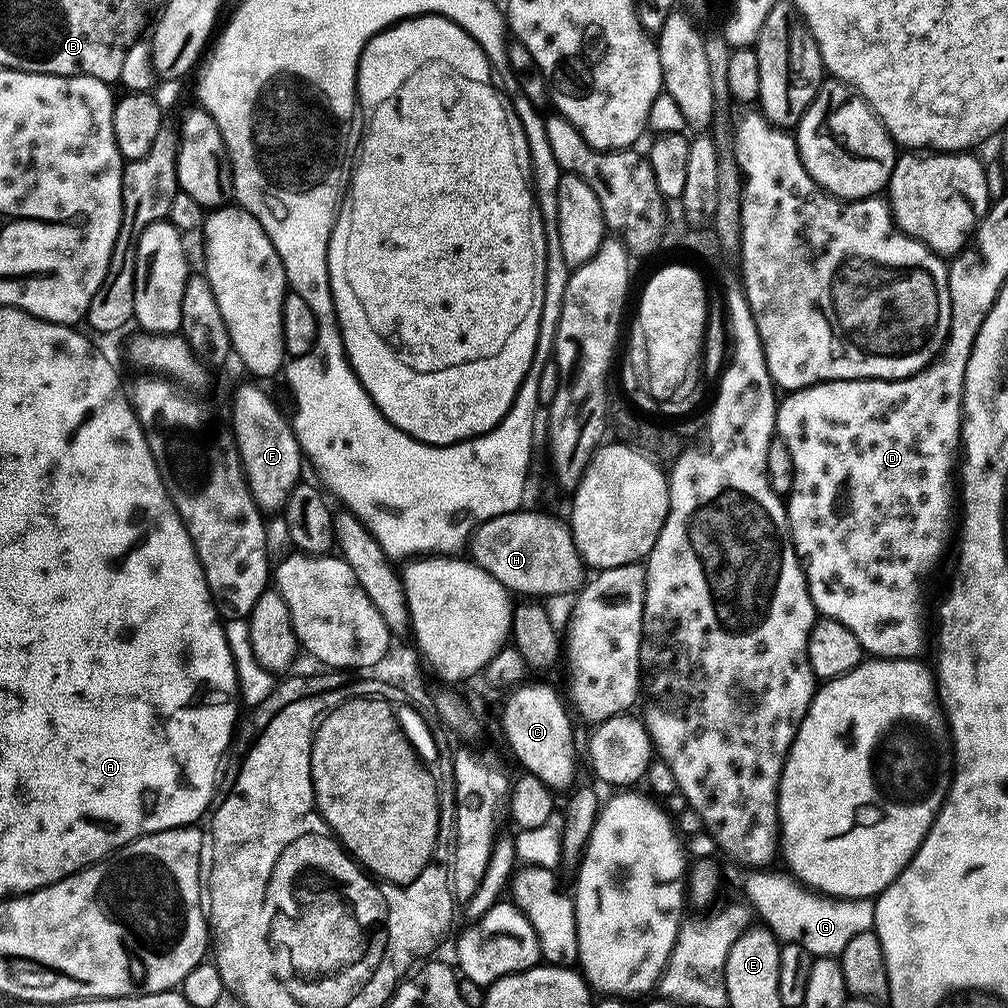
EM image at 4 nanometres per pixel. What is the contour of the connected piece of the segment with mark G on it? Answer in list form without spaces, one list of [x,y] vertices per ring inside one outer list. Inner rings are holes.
[[[748,870],[744,876],[744,892],[748,895],[747,901],[755,913],[765,920],[767,927],[777,940],[790,944],[801,944],[813,958],[821,956],[839,957],[842,950],[846,950],[846,942],[854,938],[854,934],[873,931],[876,923],[876,905],[871,899],[867,900],[837,900],[823,898],[805,890],[783,871],[768,872],[772,870]]]

